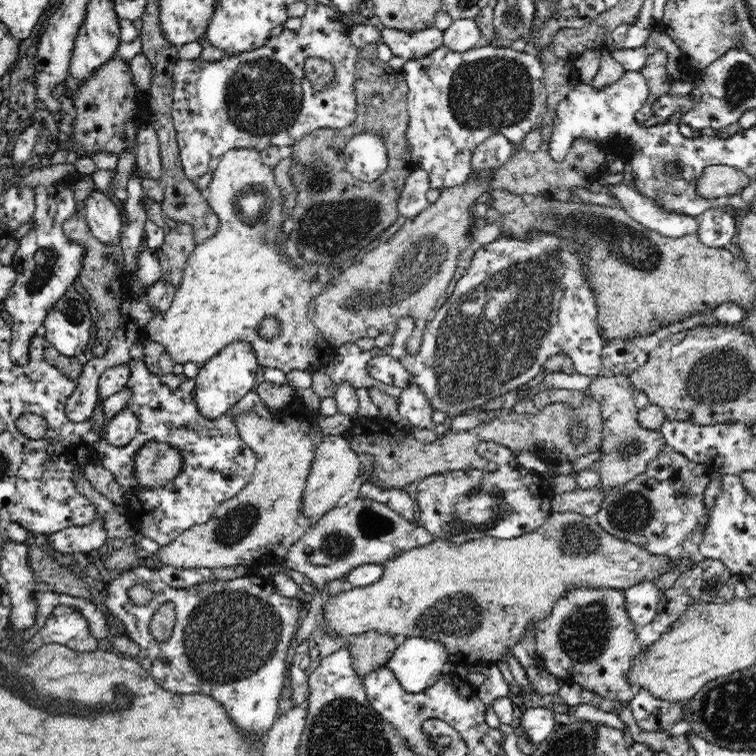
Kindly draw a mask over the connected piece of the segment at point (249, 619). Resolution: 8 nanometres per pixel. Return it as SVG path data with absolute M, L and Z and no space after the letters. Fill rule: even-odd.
M151 564L121 571L118 578L108 584L106 591L104 604L108 614L124 623L125 634L140 647L134 659L155 678L158 686L176 694L198 693L216 698L232 716L234 724L238 724L248 734L262 736L272 728L279 718L278 701L288 670L286 652L302 621L295 597L284 596L270 577L260 574L243 575L232 580L214 579L190 588L171 587L160 578L157 568ZM136 585L150 596L146 606L136 606L129 600L127 590ZM164 601L174 603L176 620L170 638L166 642L158 642L150 633L149 622Z

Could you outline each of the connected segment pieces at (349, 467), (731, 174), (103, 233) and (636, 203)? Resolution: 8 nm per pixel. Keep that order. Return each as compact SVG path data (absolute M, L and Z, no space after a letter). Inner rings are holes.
M325 435L322 438L322 442L316 446L312 468L306 478L306 486L304 486L301 510L306 517L313 519L322 517L326 512L336 507L341 496L352 490L352 484L358 478L362 466L358 455L359 453L350 447L350 441L346 436Z
M712 165L704 168L694 188L702 198L719 201L721 198L735 198L749 181L746 173L733 166Z
M94 189L84 200L84 216L93 236L104 244L121 237L124 224L116 204L106 194Z
M624 183L616 184L616 186L604 184L602 192L612 195L616 204L628 213L630 218L634 218L650 230L659 232L661 236L681 238L686 234L698 234L700 230L697 218L687 216L687 214L669 212L654 199L640 194L638 189L628 187Z

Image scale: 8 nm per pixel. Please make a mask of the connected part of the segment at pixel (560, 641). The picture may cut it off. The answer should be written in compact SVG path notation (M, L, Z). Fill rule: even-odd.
M570 588L562 598L554 602L550 616L535 624L536 664L554 676L564 679L566 683L576 682L601 697L628 704L639 692L638 685L630 685L624 677L632 668L632 660L636 656L634 646L636 646L638 629L630 621L622 589Z

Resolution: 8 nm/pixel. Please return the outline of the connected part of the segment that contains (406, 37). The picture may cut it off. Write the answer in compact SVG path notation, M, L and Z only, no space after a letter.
M385 27L380 35L381 42L388 45L394 58L402 58L405 61L423 57L443 45L443 32L434 27L412 33Z

